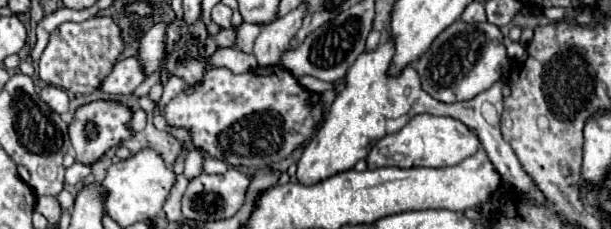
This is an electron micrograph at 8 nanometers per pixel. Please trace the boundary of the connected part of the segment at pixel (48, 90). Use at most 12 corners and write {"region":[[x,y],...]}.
{"region":[[45,86],[41,98],[53,112],[65,114],[69,98],[59,86]]}

